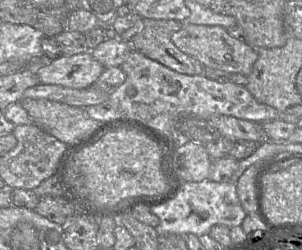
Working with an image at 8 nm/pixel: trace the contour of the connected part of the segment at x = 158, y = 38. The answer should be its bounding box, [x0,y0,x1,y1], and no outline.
[131,18,204,75]

